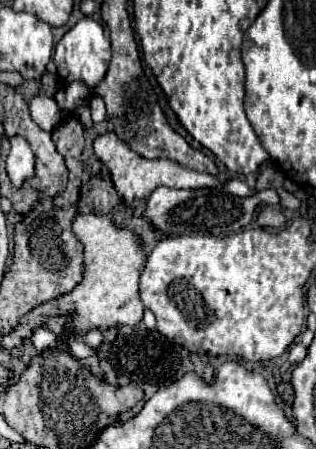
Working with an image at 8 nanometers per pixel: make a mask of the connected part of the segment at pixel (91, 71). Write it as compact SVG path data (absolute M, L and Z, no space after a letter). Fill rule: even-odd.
M82 17L56 45L54 49L54 63L58 69L60 79L68 85L72 81L86 81L90 87L98 85L98 81L106 75L110 63L110 39L104 33L100 21L92 17Z

